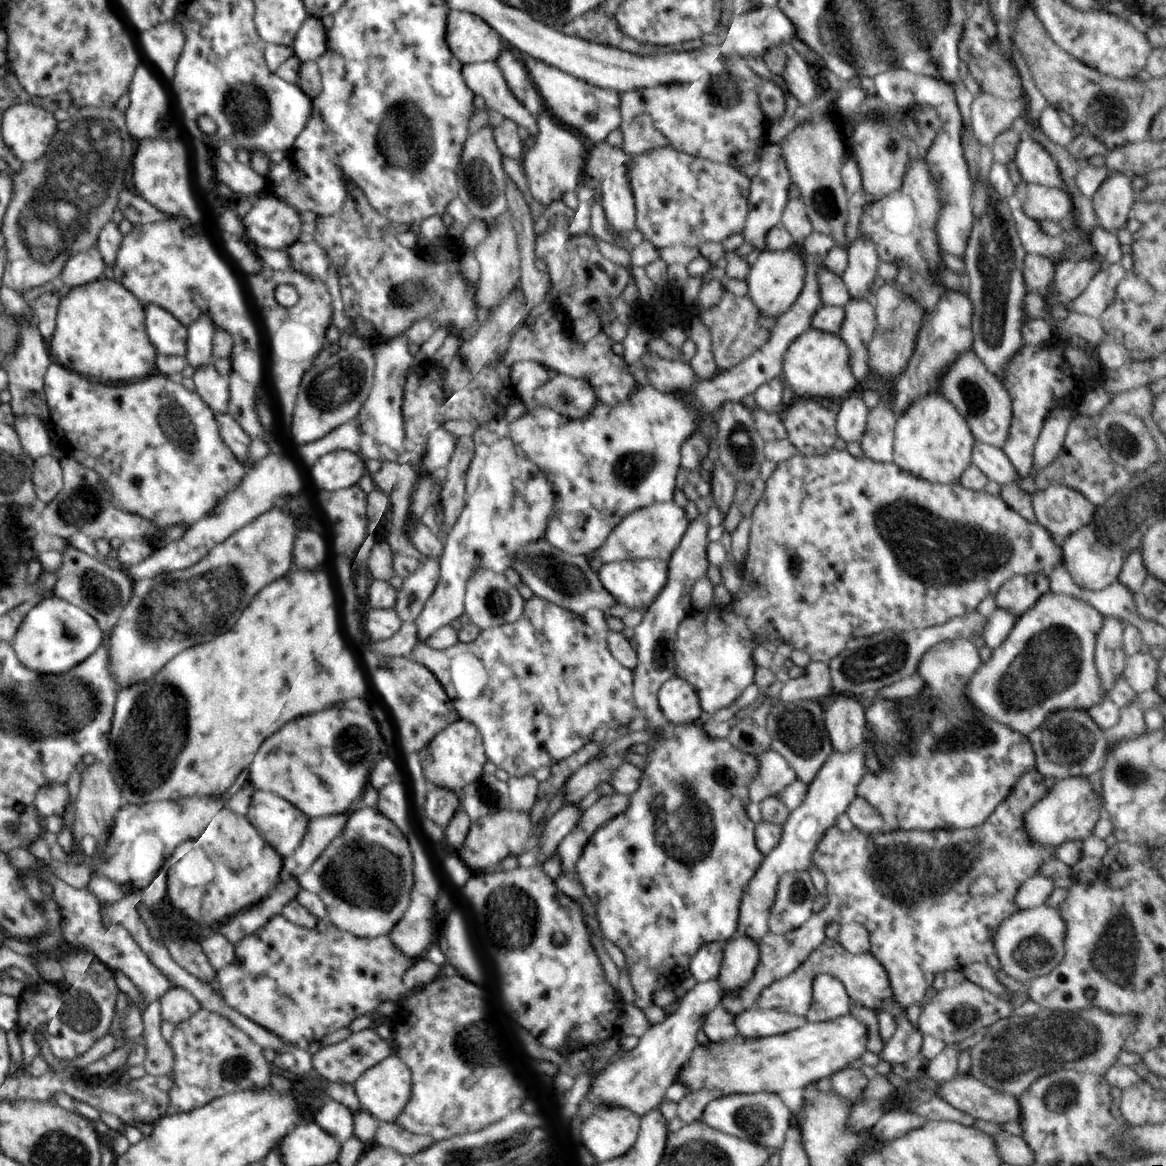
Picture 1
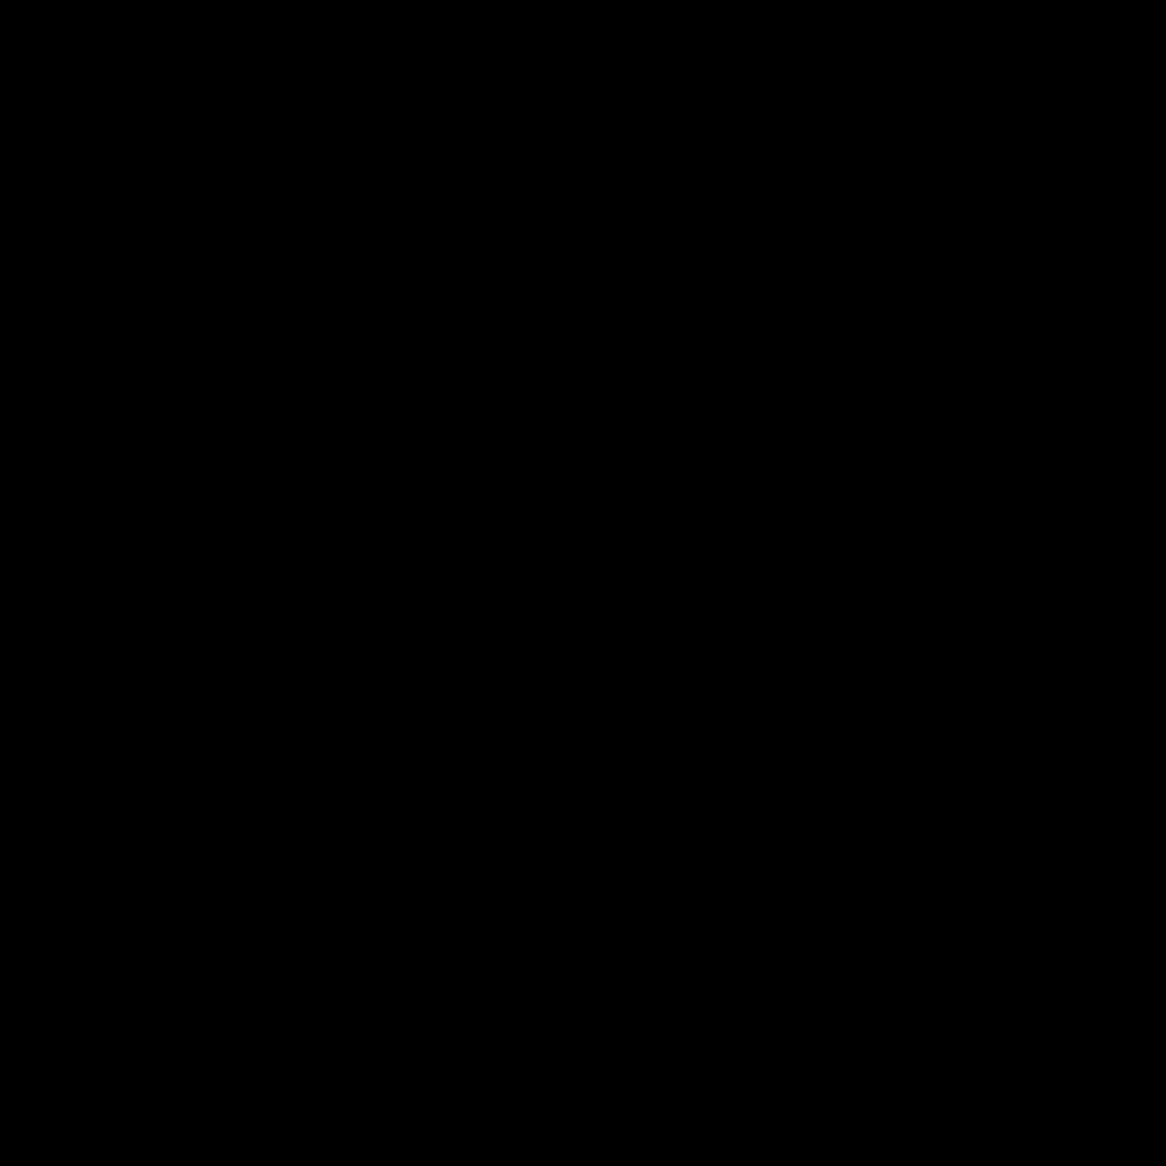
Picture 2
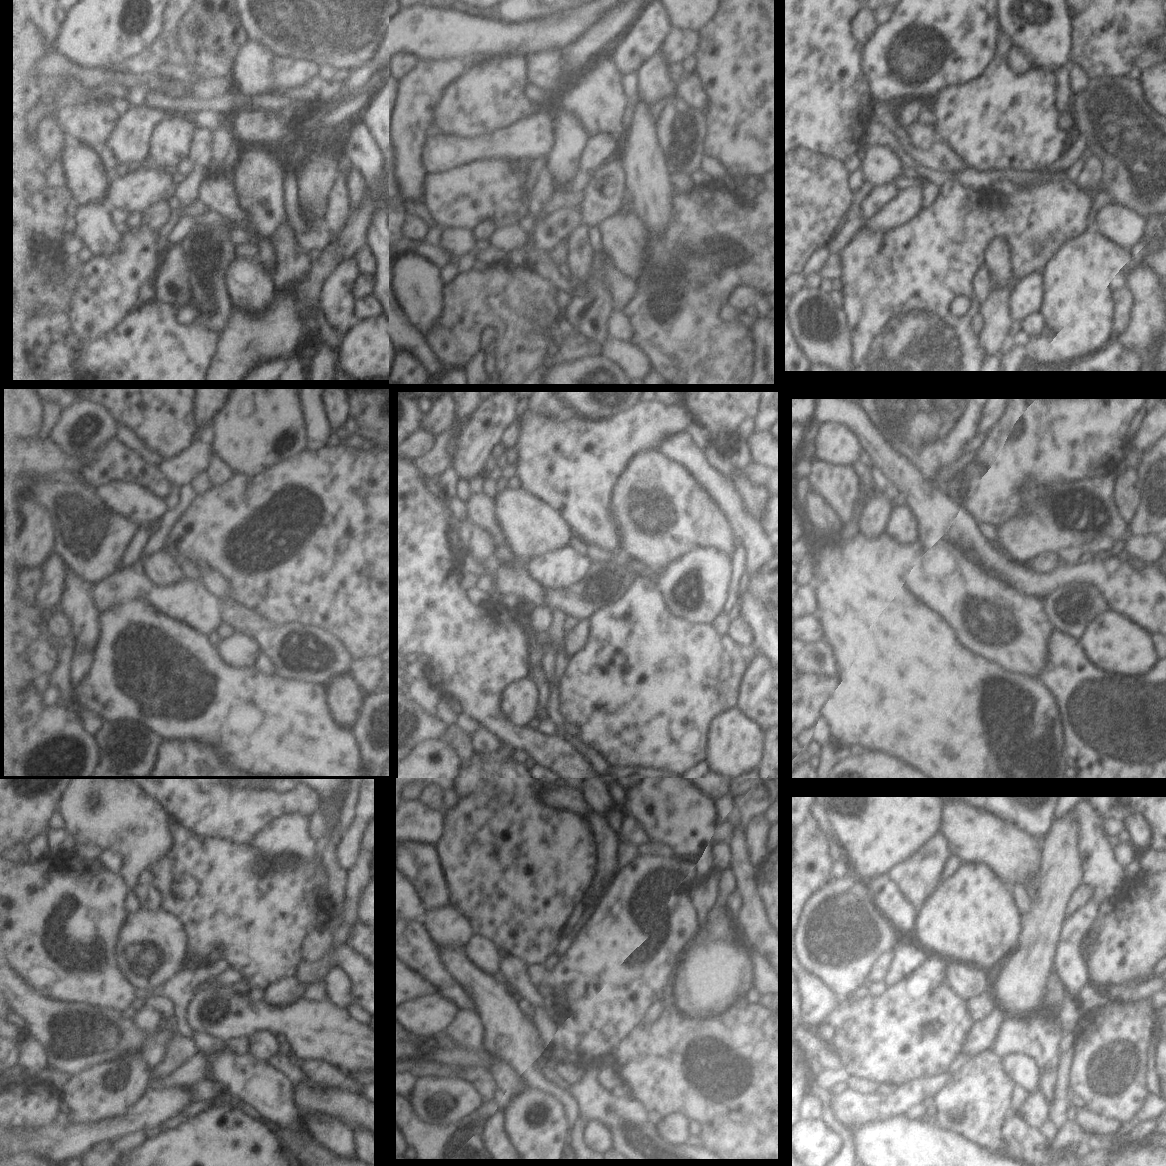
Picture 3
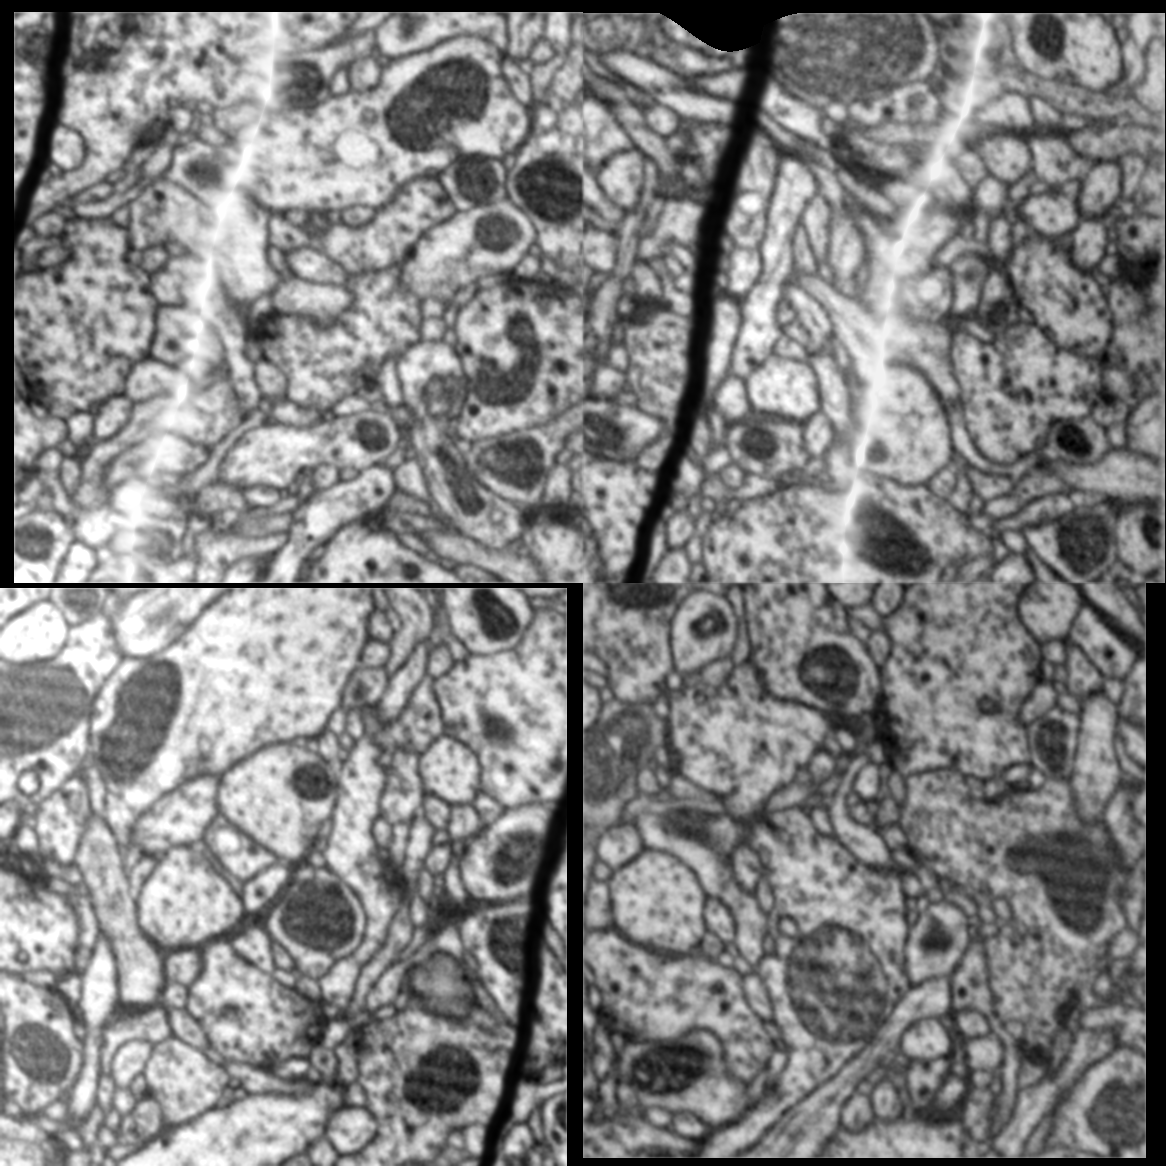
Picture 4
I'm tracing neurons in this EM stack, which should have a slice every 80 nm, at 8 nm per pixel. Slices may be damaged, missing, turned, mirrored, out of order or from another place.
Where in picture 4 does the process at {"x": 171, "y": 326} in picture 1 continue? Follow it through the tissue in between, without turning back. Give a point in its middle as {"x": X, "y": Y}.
{"x": 719, "y": 920}

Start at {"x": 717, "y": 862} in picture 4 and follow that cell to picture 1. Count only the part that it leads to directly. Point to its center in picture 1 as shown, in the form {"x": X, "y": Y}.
{"x": 213, "y": 387}

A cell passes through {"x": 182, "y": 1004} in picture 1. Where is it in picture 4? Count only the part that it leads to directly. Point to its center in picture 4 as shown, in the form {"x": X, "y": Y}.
{"x": 132, "y": 1058}

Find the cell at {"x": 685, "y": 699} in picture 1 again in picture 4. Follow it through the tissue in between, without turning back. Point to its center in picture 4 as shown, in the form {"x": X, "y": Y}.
{"x": 66, "y": 147}

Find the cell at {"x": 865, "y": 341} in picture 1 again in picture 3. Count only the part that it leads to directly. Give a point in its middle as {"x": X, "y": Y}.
{"x": 335, "y": 300}

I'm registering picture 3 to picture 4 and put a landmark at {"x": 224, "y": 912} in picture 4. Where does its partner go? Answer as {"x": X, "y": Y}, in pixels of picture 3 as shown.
{"x": 936, "y": 928}

